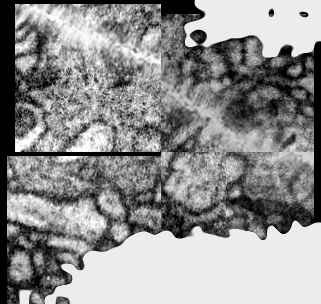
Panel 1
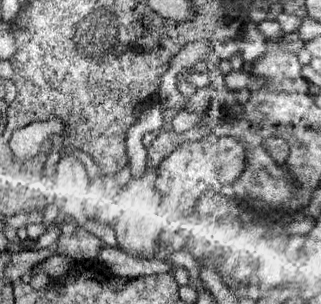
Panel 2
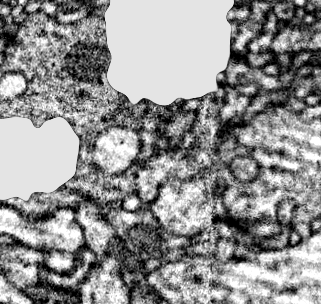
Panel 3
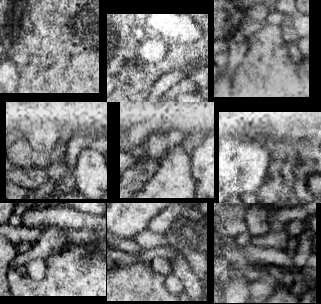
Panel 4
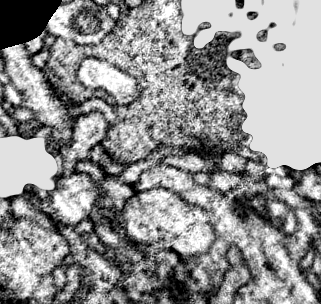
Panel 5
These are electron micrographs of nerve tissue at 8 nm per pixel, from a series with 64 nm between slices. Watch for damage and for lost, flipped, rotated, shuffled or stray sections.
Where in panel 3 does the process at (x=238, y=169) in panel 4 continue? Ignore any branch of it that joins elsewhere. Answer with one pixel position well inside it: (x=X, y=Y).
(x=183, y=208)

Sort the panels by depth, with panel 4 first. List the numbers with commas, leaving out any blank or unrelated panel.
4, 2, 5, 1, 3

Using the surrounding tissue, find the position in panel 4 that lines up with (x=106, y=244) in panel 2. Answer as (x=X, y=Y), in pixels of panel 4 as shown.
(x=101, y=232)

